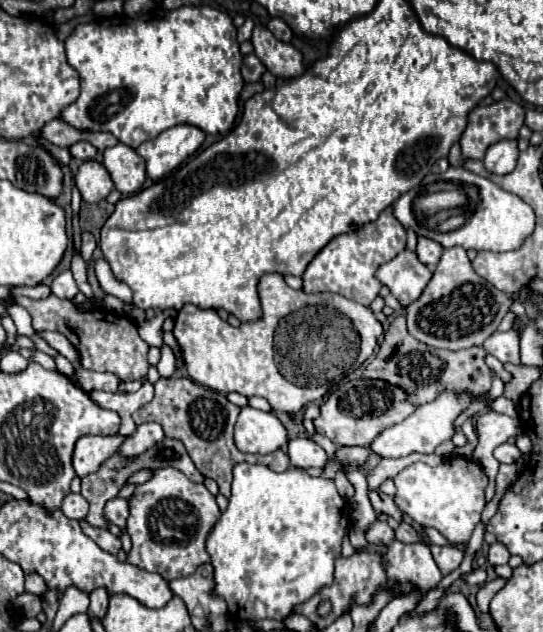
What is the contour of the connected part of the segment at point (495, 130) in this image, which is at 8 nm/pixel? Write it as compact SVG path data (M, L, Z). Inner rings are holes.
M499 100L491 106L477 106L461 136L465 158L483 160L485 150L499 140L515 140L525 120L525 108L513 100Z

